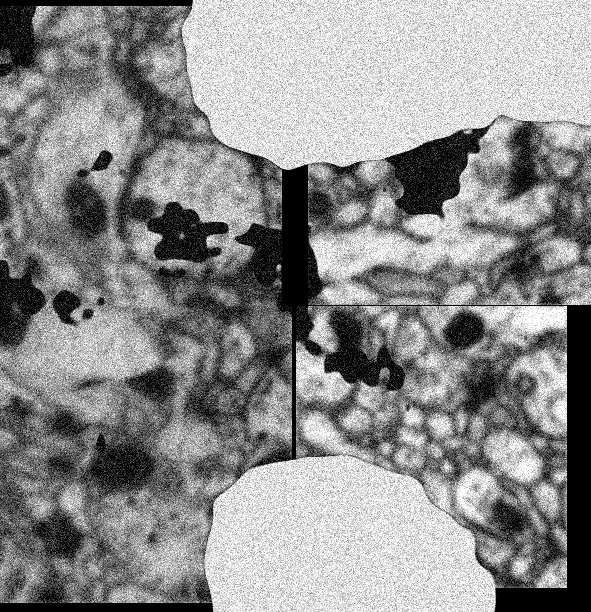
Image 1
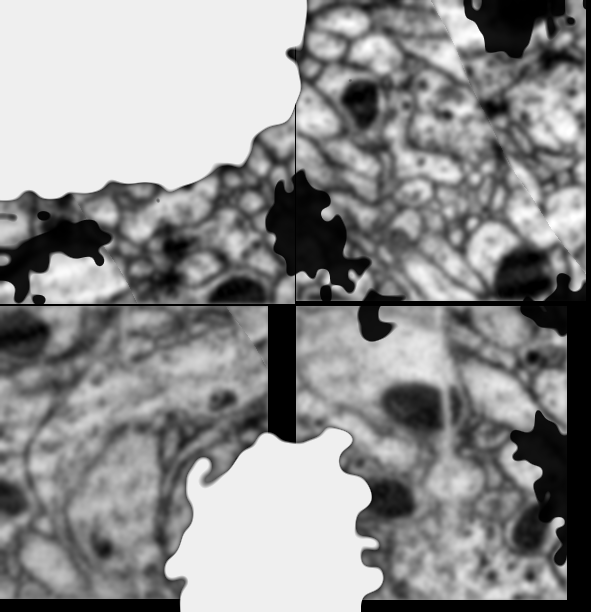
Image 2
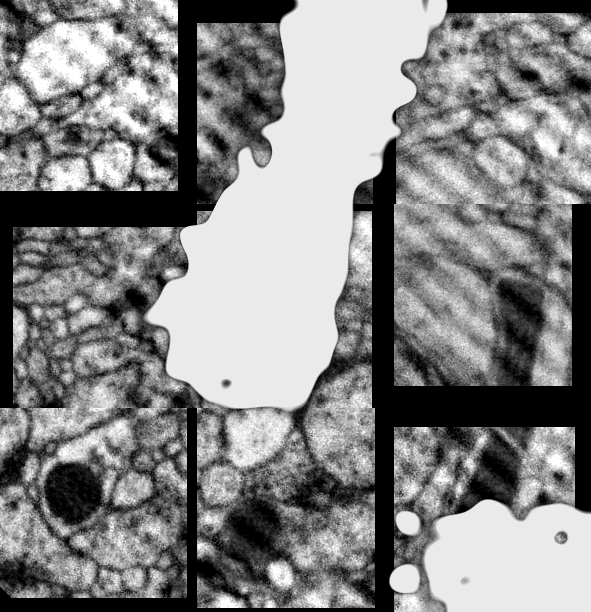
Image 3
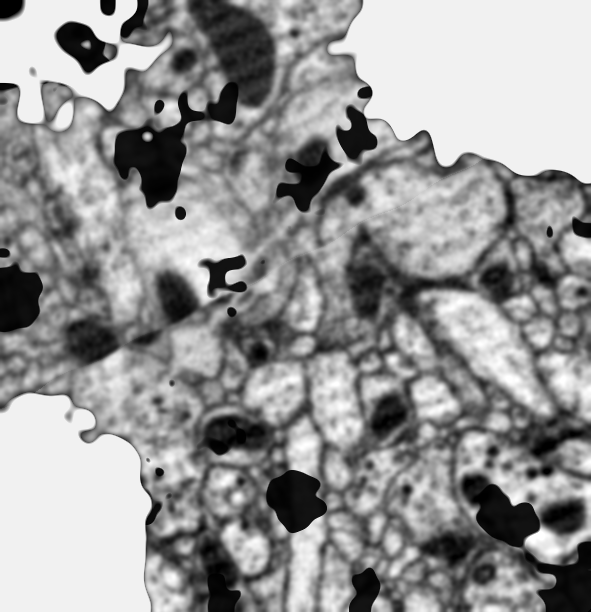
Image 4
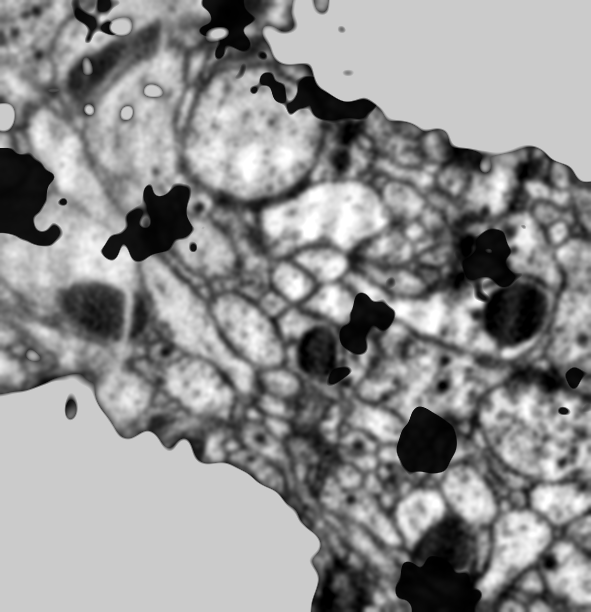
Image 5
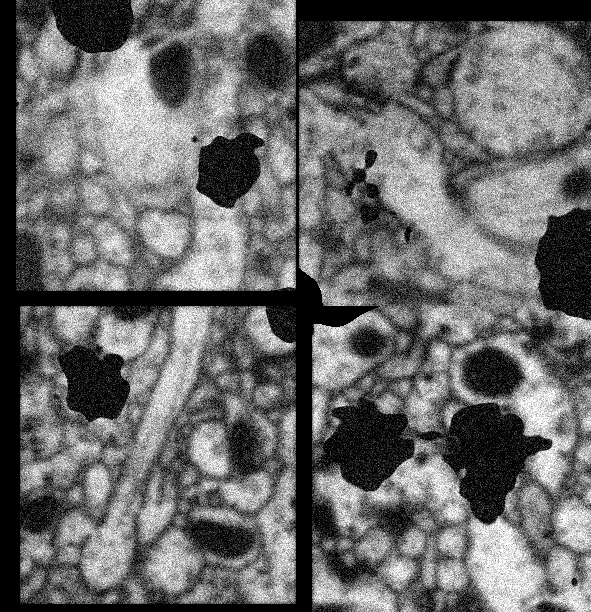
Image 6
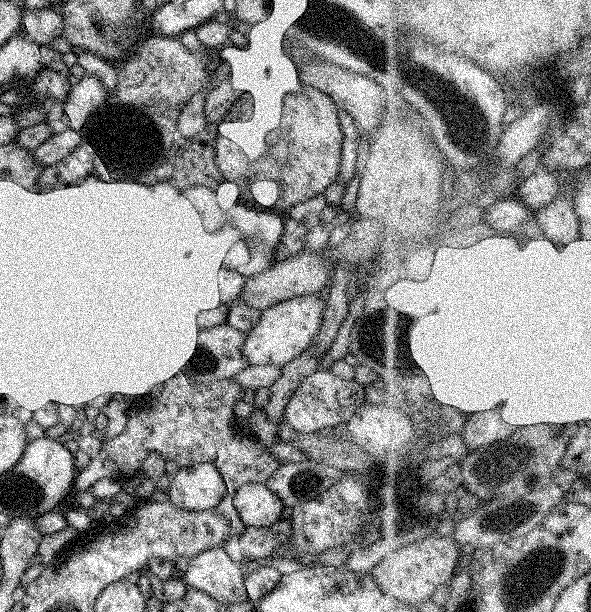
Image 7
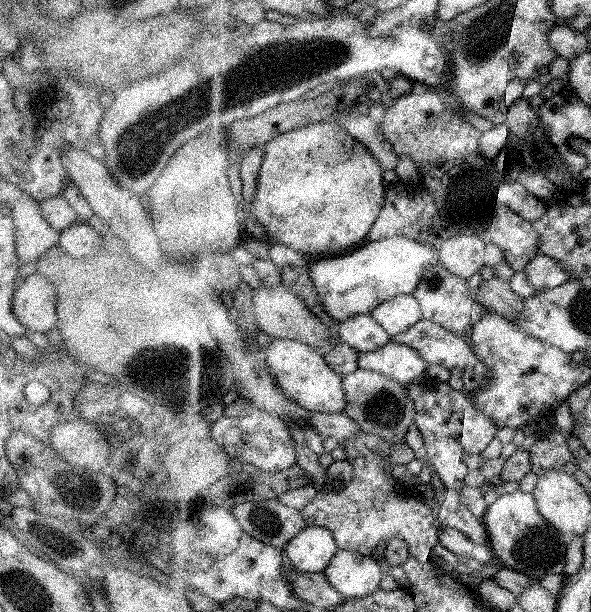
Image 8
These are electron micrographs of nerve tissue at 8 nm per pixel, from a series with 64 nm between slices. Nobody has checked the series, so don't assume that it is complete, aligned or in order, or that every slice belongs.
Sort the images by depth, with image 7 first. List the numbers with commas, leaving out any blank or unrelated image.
7, 8, 3, 5, 2, 6, 4, 1

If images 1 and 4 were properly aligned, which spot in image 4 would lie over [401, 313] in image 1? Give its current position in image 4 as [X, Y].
[445, 433]

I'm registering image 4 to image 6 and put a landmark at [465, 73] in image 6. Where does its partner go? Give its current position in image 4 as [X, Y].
[495, 205]

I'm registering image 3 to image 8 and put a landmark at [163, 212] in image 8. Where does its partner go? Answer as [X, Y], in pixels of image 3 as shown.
[456, 278]

